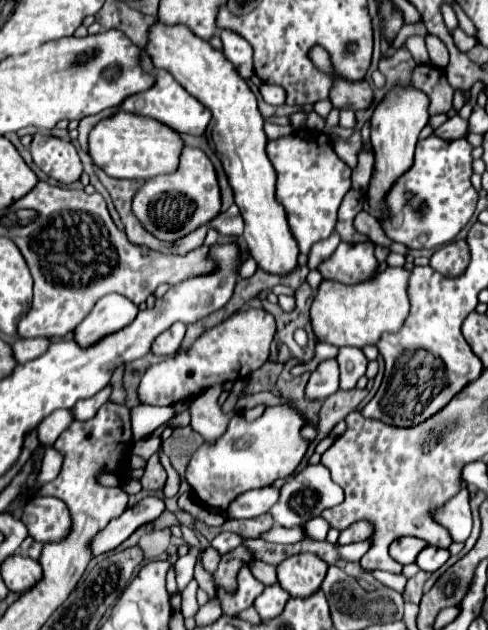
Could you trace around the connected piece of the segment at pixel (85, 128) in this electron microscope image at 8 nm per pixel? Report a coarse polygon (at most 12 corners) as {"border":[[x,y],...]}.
{"border":[[117,109],[97,113],[95,117],[83,117],[79,121],[79,143],[87,149],[87,133],[101,119],[113,115]]}

